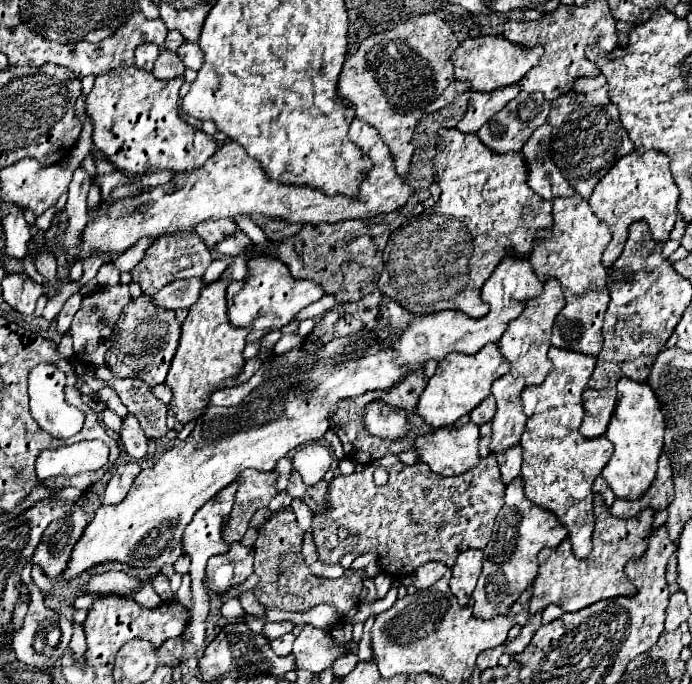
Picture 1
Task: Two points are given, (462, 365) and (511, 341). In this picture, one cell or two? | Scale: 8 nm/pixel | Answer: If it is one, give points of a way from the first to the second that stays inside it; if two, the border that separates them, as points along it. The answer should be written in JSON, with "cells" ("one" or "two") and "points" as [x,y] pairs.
{"cells":"two","points":[[491,395],[492,384],[504,376],[504,374],[507,374],[510,369],[510,364],[502,356],[498,344]]}

